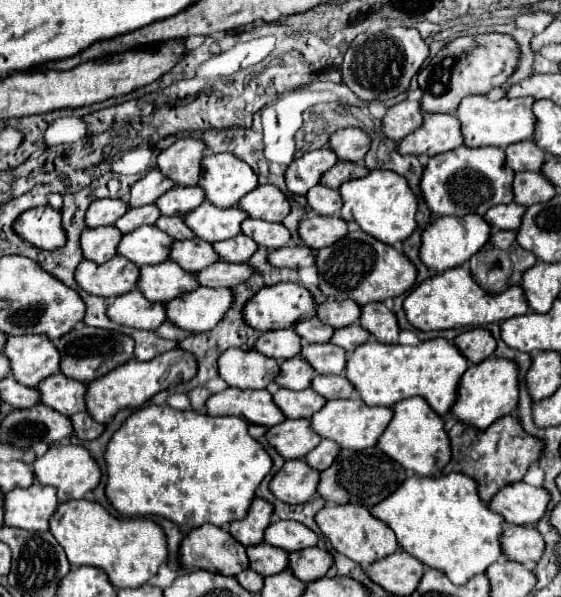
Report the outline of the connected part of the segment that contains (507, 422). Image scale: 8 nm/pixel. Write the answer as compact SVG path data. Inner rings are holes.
M502 416L502 420L496 420L486 430L474 428L466 422L456 422L448 436L452 442L452 460L442 470L442 474L462 472L474 476L474 480L478 480L478 492L484 502L490 502L504 486L520 482L526 476L528 468L532 464L538 464L544 450L540 438L524 432L518 416Z

